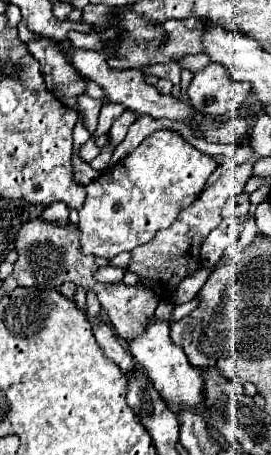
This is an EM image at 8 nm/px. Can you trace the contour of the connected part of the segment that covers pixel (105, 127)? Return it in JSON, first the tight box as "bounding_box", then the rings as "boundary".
{"bounding_box":[92,102,126,138],"boundary":[[[107,102],[104,103],[100,110],[98,125],[95,134],[92,134],[94,138],[107,134],[114,123],[114,121],[123,114],[126,110],[121,104]]]}

